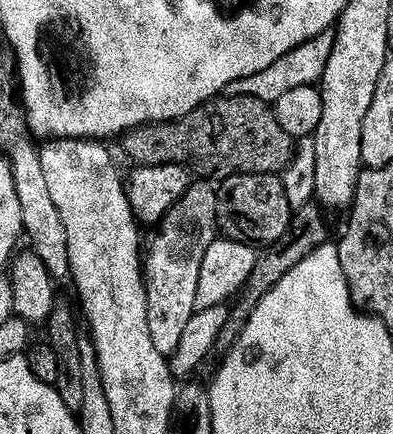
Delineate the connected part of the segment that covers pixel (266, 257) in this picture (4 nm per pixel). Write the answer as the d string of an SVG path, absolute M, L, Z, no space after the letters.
M316 202L296 208L290 221L290 227L283 237L274 244L266 246L258 254L255 269L251 269L251 277L245 283L241 294L236 296L235 302L229 307L227 325L223 325L219 337L215 340L215 346L211 349L211 353L207 353L207 357L203 361L199 372L202 380L209 381L216 376L217 370L229 356L231 349L235 349L239 337L243 337L243 329L247 329L247 321L251 317L251 313L255 313L259 301L263 301L263 297L267 297L267 293L271 293L271 289L275 285L279 285L279 281L283 281L283 277L287 277L287 273L291 273L291 269L295 269L295 265L299 265L299 261L303 261L313 251L322 250L328 244L325 242L329 239L329 223L325 218L327 218L326 212Z

